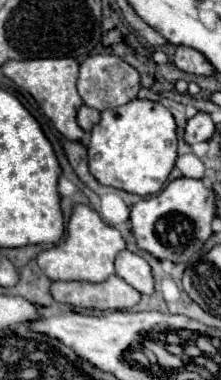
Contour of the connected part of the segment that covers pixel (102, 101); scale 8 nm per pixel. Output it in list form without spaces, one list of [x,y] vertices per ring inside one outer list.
[[[98,54],[98,56],[90,56],[80,64],[80,76],[78,76],[78,94],[82,98],[82,102],[90,108],[96,110],[108,110],[108,108],[116,108],[122,106],[130,100],[136,98],[140,90],[140,76],[138,72],[128,66],[124,60],[110,56],[110,54]]]

